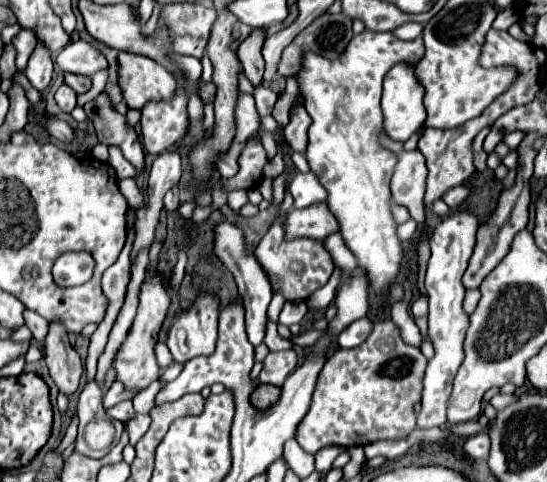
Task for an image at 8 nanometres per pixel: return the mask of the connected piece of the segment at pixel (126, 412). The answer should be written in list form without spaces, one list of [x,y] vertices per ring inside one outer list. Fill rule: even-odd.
[[[120,402],[112,408],[106,408],[106,414],[120,420],[120,422],[124,422],[124,420],[130,420],[134,416],[134,408],[132,408],[132,402]]]

